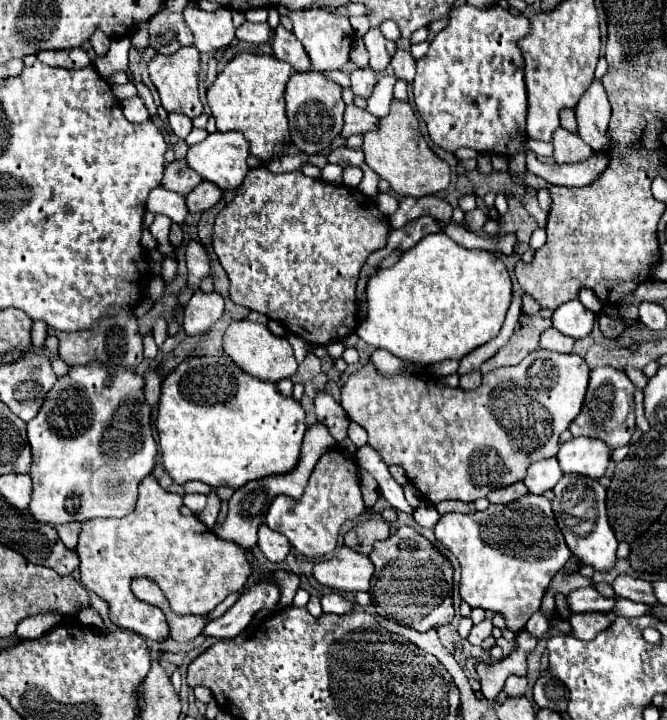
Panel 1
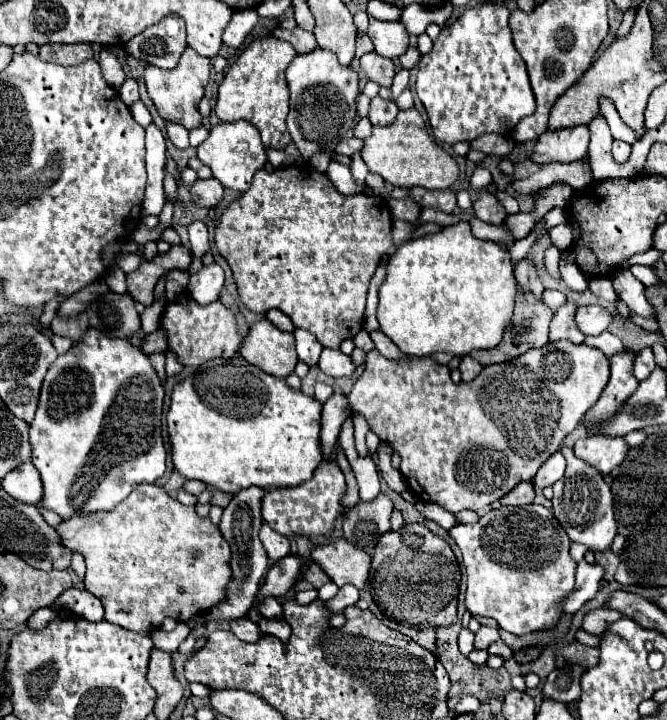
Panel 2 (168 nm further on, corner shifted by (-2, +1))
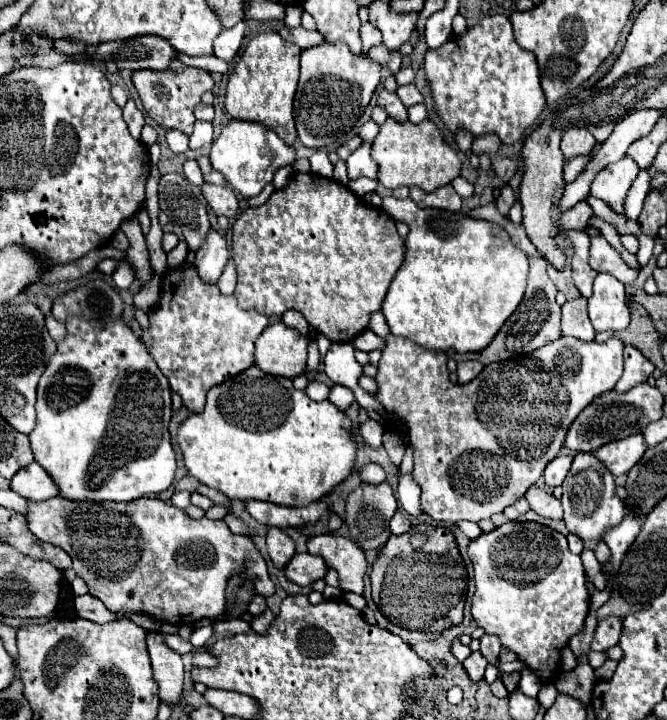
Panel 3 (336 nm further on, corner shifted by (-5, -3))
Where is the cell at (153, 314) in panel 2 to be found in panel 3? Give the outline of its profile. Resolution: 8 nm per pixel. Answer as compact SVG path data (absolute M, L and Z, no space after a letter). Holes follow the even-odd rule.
M155 273L151 277L149 285L137 289L137 293L133 295L133 303L135 303L135 307L141 307L143 311L149 311L151 307L157 305L159 295L161 295L161 275Z

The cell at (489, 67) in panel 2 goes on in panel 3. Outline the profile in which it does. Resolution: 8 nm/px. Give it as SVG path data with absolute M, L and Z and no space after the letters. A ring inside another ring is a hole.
M499 13L485 15L473 29L469 29L467 35L453 37L449 43L439 47L439 51L429 51L425 57L425 75L433 89L437 111L453 133L459 127L465 127L473 137L497 133L505 145L513 145L525 135L529 127L535 125L537 117L547 105L535 55L517 45L511 21Z

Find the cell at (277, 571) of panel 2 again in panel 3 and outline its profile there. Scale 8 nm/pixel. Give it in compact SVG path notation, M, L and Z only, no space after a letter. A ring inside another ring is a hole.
M297 553L289 565L285 567L285 575L289 581L297 583L297 585L309 585L313 581L319 581L327 575L329 567L325 565L325 561L321 557L309 555L309 553Z

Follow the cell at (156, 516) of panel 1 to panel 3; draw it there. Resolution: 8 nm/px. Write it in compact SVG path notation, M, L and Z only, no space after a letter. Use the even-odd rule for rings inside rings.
M57 495L47 501L27 501L25 517L29 531L37 539L49 541L69 553L73 559L73 571L87 583L89 593L101 599L107 609L119 613L119 619L135 611L143 611L161 623L177 625L191 625L205 617L213 619L225 613L225 587L237 573L245 573L247 579L255 579L257 595L267 599L275 593L265 559L249 537L233 535L225 521L211 521L207 517L199 521L189 519L181 509L167 505L161 499L147 497L131 503L81 503Z

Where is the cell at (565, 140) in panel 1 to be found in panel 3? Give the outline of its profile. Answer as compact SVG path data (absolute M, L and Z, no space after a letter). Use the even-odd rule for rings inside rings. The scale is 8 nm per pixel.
M569 127L563 135L563 155L565 159L587 155L595 143L595 137L585 127Z

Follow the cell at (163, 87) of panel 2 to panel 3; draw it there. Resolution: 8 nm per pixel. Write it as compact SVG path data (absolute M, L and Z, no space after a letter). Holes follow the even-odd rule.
M173 59L165 71L133 71L131 81L139 93L143 109L147 115L163 129L179 129L185 135L191 135L195 115L193 109L201 101L203 93L213 89L213 79L207 71L197 67L187 67L181 61Z

